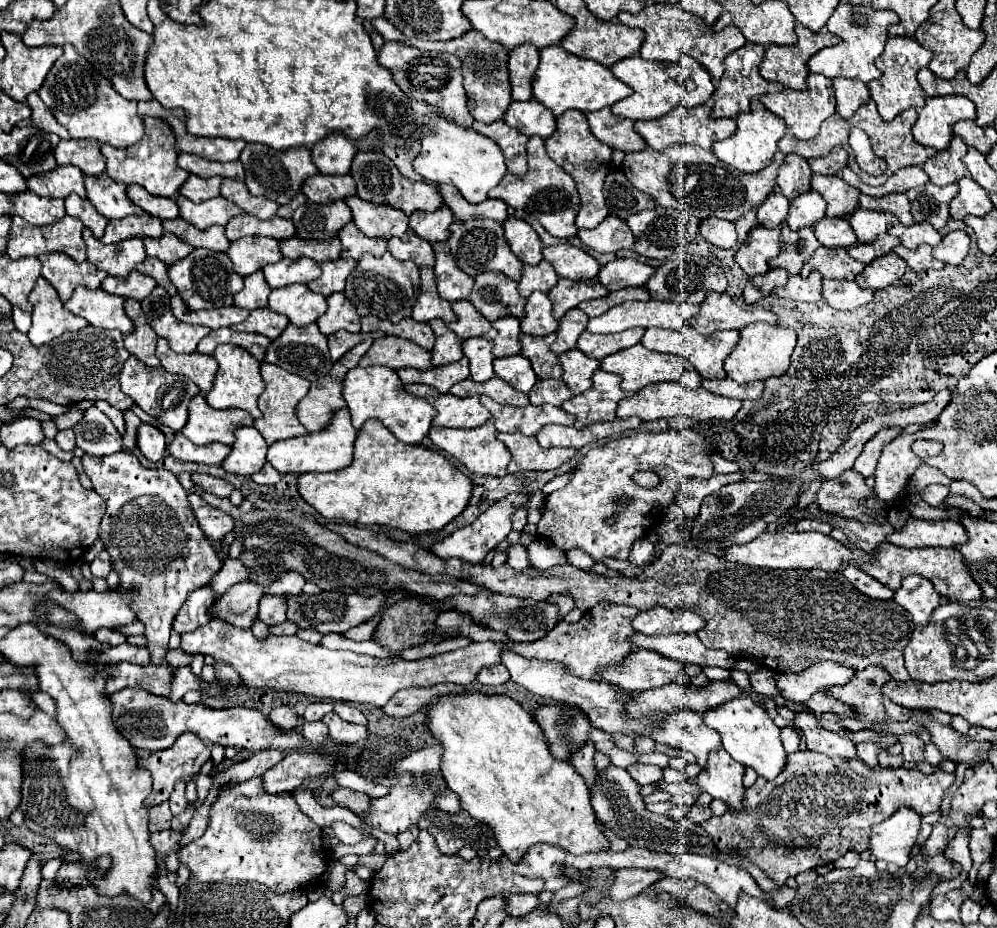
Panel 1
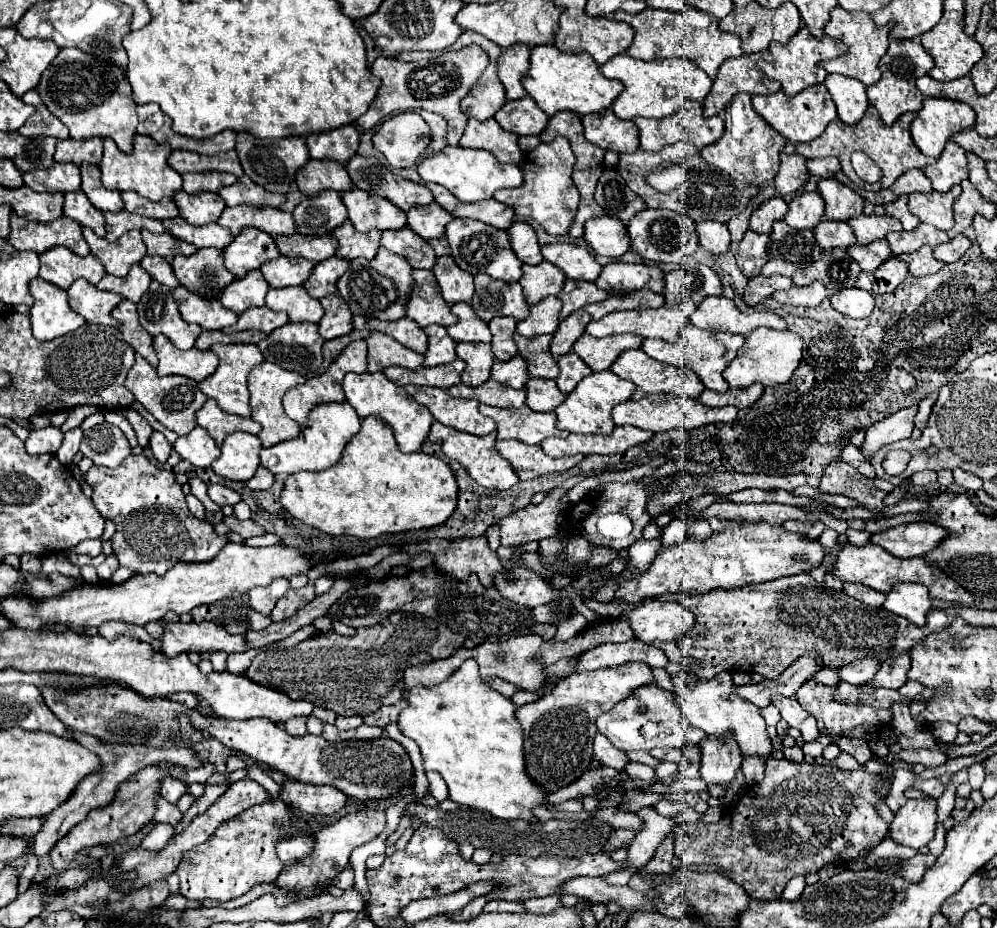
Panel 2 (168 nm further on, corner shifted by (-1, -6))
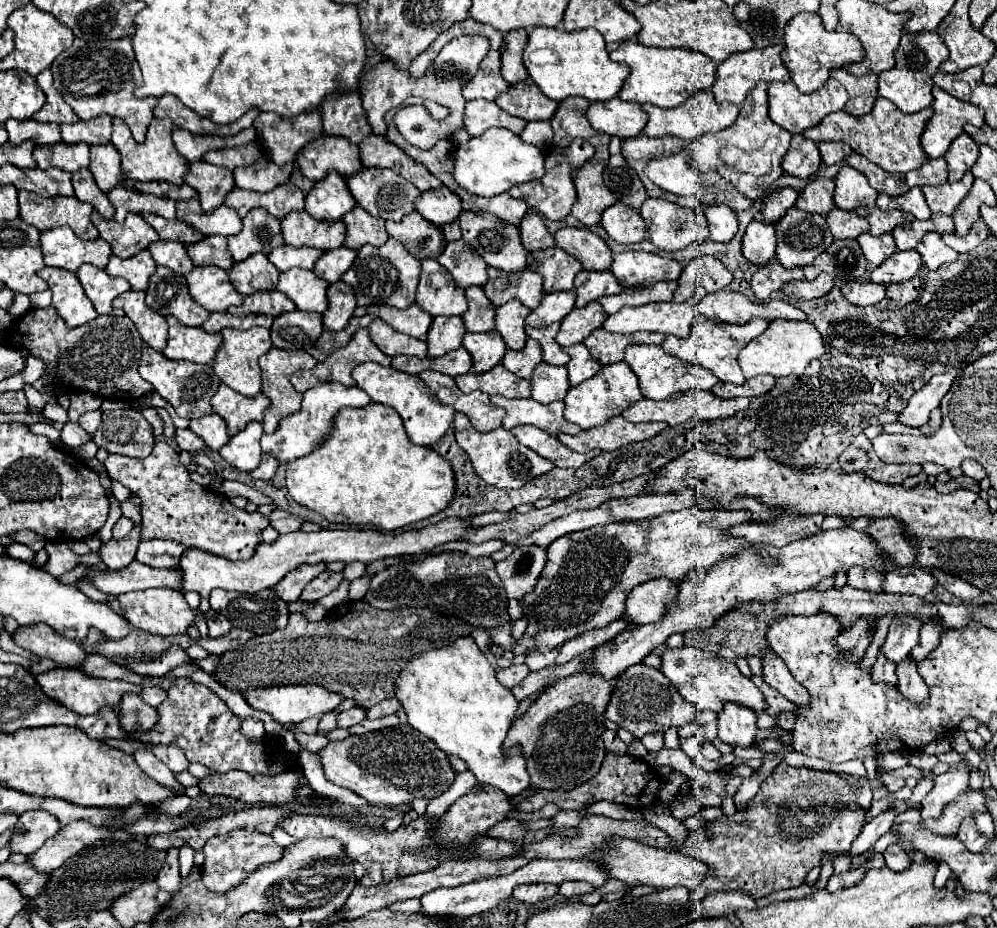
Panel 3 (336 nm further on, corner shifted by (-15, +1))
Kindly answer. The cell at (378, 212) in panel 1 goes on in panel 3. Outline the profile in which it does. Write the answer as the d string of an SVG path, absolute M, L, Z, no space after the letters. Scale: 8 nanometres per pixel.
M362 169L360 175L352 175L352 179L346 181L350 193L354 195L356 203L364 207L372 217L382 217L390 221L400 221L408 213L416 211L416 199L420 197L420 191L408 183L402 175L398 175L392 169Z

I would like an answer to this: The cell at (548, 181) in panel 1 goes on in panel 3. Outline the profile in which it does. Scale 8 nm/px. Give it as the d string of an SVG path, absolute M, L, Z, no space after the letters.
M574 139L564 151L552 151L546 155L546 173L542 179L516 185L508 193L512 197L520 197L522 201L528 203L528 207L532 207L534 211L538 211L548 219L564 219L572 213L572 207L576 203L576 185L572 173L578 171L588 159L592 159L592 155L594 155L594 147L588 141Z

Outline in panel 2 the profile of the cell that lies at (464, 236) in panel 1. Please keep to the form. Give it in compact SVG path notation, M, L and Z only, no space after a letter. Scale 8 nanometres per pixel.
M454 218L448 226L446 226L446 240L452 248L452 258L458 262L458 266L462 266L462 270L470 272L472 276L484 272L496 280L504 280L504 282L518 282L522 276L520 270L520 262L516 258L516 254L510 248L510 240L506 230L498 230L494 226L482 224L478 220L460 220Z

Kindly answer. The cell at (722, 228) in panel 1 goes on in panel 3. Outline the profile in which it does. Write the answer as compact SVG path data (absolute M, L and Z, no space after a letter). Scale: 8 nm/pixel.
M728 205L706 207L706 219L708 219L708 229L710 229L710 239L712 241L728 243L738 231L736 213Z

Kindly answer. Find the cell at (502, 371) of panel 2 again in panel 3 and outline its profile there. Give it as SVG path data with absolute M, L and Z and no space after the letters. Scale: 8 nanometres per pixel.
M528 339L524 349L520 349L520 351L508 349L506 355L504 355L504 359L502 359L502 365L504 365L510 373L514 373L514 375L518 375L518 377L522 377L522 379L530 379L532 371L536 369L536 365L538 365L540 361L542 361L540 345L538 345L534 339Z

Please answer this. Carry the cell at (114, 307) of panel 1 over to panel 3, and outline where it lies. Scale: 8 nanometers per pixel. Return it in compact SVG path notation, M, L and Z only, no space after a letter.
M84 265L80 267L80 271L76 273L88 299L92 301L94 309L98 311L98 315L114 315L116 309L112 307L112 301L130 291L130 285L128 281L124 279L116 279L116 277L110 277L106 271L94 267L94 265Z

